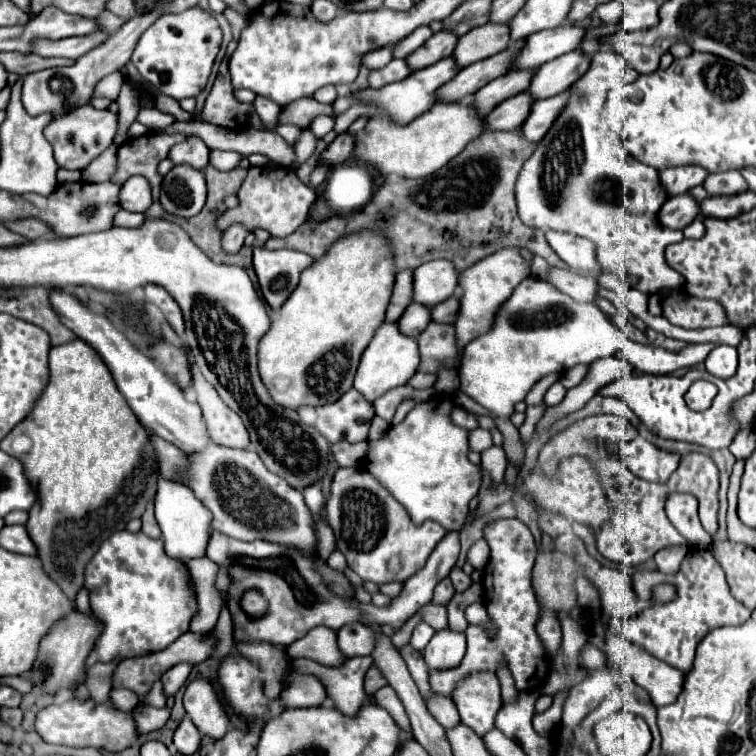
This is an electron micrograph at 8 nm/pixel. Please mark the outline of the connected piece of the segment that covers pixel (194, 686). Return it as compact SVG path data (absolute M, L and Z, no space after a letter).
M196 676L186 684L184 708L202 737L222 738L228 730L228 714L218 690L206 676Z

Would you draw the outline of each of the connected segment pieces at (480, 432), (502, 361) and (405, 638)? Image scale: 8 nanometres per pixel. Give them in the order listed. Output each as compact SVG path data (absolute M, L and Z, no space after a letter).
M478 427L469 432L469 447L471 451L481 453L492 445L493 441L489 430Z
M530 276L522 280L512 296L496 310L490 330L466 344L464 362L460 366L460 390L492 414L496 428L504 436L502 448L508 460L522 466L524 444L518 430L508 430L508 418L514 414L514 404L524 400L532 384L542 376L614 356L622 352L626 340L628 338L596 304L576 302L546 280Z
M410 618L410 620L408 620L408 622L406 622L400 630L391 636L392 644L394 644L394 647L397 650L400 648L400 646L409 643L414 626L416 626L418 622L420 622L420 618Z

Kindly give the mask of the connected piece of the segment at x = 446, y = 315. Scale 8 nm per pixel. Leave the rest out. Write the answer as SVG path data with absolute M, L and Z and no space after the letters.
M450 296L442 304L436 304L430 308L430 318L432 322L444 322L444 324L454 324L458 314L458 298Z

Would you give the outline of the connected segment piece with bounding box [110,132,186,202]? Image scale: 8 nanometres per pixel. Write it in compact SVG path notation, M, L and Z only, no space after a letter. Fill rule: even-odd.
M144 134L138 138L130 138L126 144L118 148L116 154L116 172L110 178L114 184L126 182L130 176L144 176L150 182L152 198L159 201L163 177L156 172L160 160L168 156L168 150L174 144L184 142L184 136L160 136L160 134ZM128 174L128 176L124 176Z

